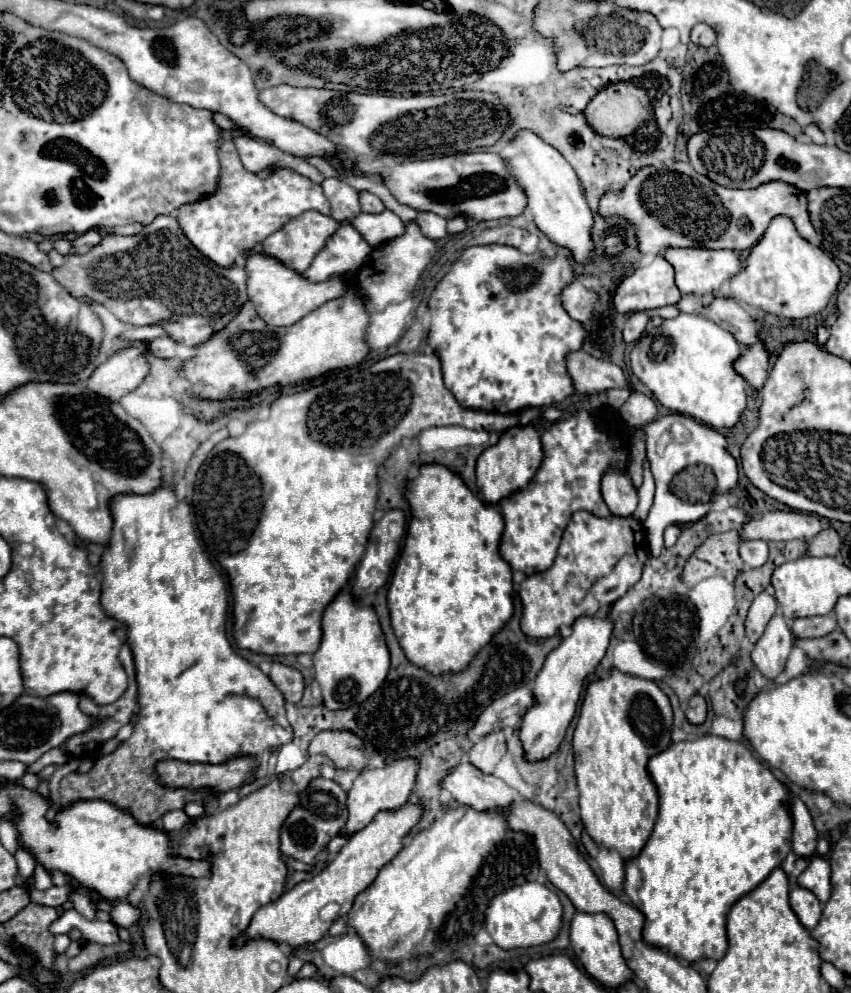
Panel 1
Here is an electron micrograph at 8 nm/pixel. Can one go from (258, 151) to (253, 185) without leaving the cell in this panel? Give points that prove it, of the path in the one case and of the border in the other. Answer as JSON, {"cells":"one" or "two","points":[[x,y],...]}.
{"cells":"two","points":[[230,137],[239,153],[243,166],[249,172],[256,173]]}

